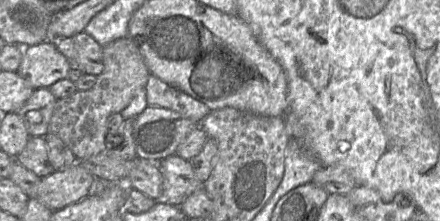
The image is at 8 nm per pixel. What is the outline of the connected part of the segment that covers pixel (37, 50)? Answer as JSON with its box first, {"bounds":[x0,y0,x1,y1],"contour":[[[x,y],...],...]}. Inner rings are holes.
{"bounds":[17,41,68,90],"contour":[[[55,41],[24,47],[17,73],[35,90],[49,88],[59,80],[67,79],[68,59],[57,49]]]}

